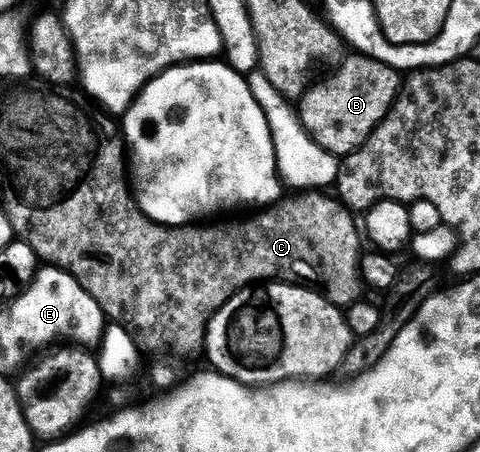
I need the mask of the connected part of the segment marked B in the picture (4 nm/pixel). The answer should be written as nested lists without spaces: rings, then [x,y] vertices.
[[[347,56],[337,69],[325,79],[311,85],[309,91],[300,98],[300,116],[306,132],[321,149],[327,149],[339,159],[346,158],[349,153],[355,153],[373,135],[374,128],[389,115],[404,84],[403,74],[393,65],[378,61],[374,57],[353,56]]]

